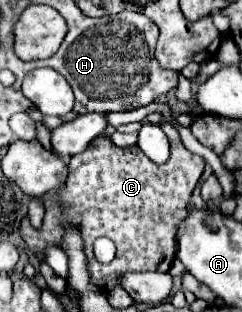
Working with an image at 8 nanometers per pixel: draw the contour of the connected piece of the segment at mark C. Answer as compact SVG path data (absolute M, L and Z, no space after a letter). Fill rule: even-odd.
M169 123L160 126L166 134L171 156L163 166L153 164L139 146L117 148L109 136L97 136L91 140L85 152L71 156L67 184L59 192L47 192L45 196L45 218L37 230L29 224L29 216L21 220L19 234L31 252L43 260L47 246L59 246L63 238L63 222L75 222L83 236L87 270L91 282L109 292L119 284L119 276L125 272L159 270L167 272L177 252L177 224L189 214L191 194L203 174L203 158L189 152L181 141L178 131ZM99 236L107 236L115 242L117 254L113 262L99 264L93 258L93 242Z

